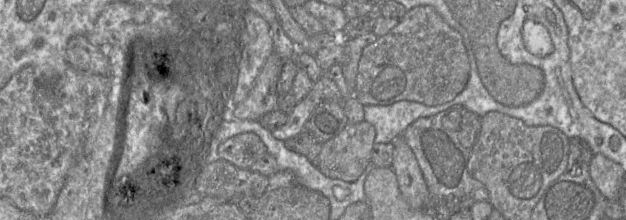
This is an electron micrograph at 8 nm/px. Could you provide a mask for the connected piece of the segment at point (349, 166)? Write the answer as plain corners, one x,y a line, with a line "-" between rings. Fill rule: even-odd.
365,120
357,124
348,123
338,135
323,143
317,158
318,169
332,179
345,182
357,180
371,160
375,136
375,127

